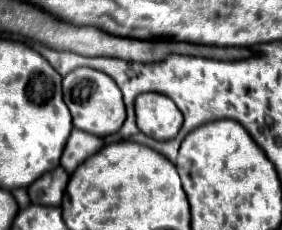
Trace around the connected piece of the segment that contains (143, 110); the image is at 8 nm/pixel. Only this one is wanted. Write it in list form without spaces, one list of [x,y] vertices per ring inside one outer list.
[[[148,92],[136,98],[136,124],[154,140],[172,140],[182,126],[182,112],[164,94]]]

